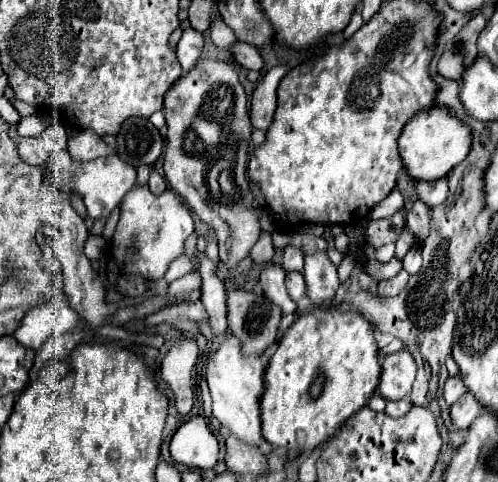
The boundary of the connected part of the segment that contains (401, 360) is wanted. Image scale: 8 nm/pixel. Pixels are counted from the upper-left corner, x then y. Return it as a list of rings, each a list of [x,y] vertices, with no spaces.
[[[406,349],[398,351],[394,355],[384,357],[378,391],[386,401],[404,399],[410,395],[414,377],[416,377],[416,363],[412,355]]]

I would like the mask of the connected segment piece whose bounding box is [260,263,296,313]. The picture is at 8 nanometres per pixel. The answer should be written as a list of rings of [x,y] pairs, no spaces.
[[[270,263],[260,273],[260,285],[262,285],[264,295],[270,301],[274,301],[278,307],[282,307],[282,313],[294,313],[296,303],[290,299],[284,287],[284,277],[286,277],[286,271],[278,263]]]

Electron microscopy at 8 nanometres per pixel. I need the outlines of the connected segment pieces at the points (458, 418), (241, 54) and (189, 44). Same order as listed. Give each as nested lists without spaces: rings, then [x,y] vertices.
[[[464,393],[464,397],[450,407],[450,417],[456,429],[468,429],[468,425],[472,425],[482,411],[482,405],[472,397],[472,393]]]
[[[236,43],[236,45],[232,47],[232,55],[234,55],[234,59],[236,59],[242,67],[248,67],[248,69],[252,69],[252,71],[262,71],[262,67],[264,67],[264,61],[262,61],[258,49],[252,47],[252,45]]]
[[[186,29],[178,41],[178,47],[176,47],[176,55],[178,55],[178,61],[182,65],[182,71],[188,73],[196,67],[198,59],[200,59],[200,53],[202,53],[202,35],[196,33],[194,29]]]

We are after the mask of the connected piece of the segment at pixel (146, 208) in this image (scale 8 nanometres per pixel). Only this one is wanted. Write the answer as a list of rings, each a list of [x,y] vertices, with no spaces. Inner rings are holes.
[[[134,187],[122,199],[120,221],[110,247],[118,262],[130,265],[134,273],[146,279],[160,279],[166,273],[170,261],[182,255],[184,241],[192,235],[192,231],[194,217],[174,191],[168,189],[162,195],[152,195],[148,187]],[[130,245],[136,247],[136,253],[130,249]]]

